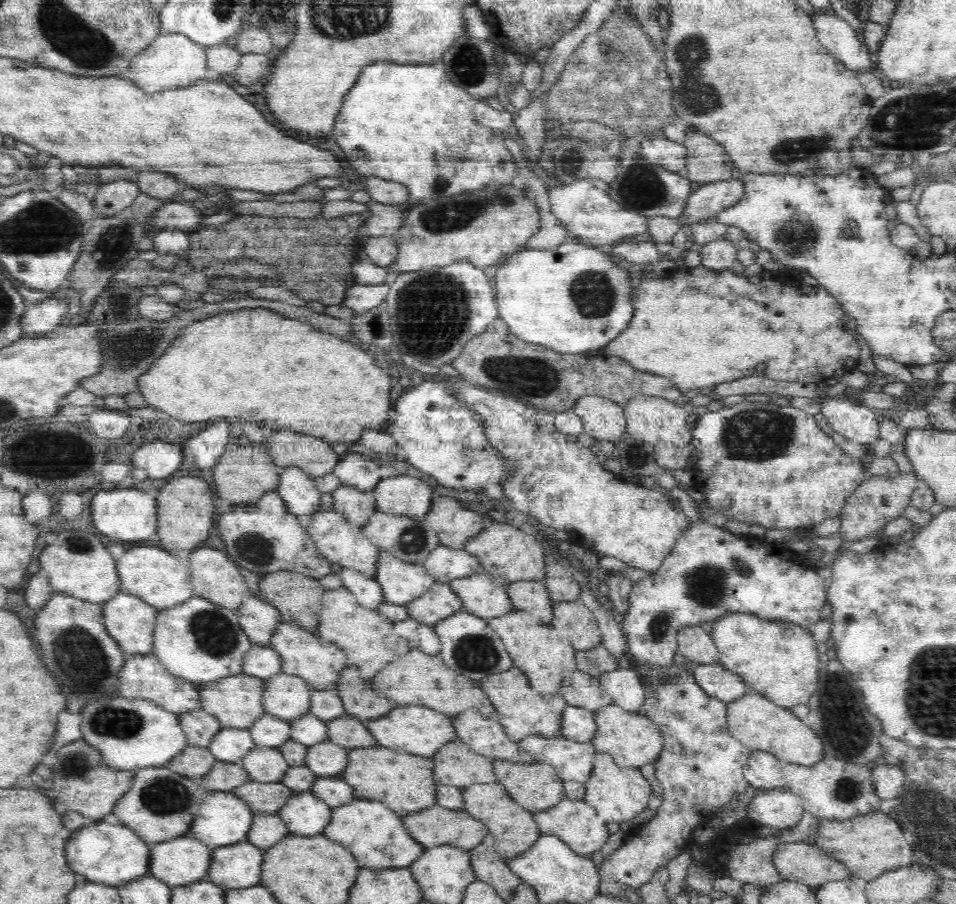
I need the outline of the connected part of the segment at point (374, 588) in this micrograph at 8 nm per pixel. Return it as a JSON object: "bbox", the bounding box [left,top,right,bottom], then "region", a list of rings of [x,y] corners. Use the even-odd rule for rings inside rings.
{"bbox":[339,568,385,610],"region":[[[347,568],[340,570],[339,576],[342,587],[354,595],[360,606],[377,610],[385,602],[382,587],[374,577],[367,577],[357,570]]]}

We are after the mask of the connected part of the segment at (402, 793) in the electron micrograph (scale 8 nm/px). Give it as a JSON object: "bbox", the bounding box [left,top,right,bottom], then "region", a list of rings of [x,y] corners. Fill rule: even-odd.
{"bbox":[340,746,436,816],"region":[[[372,746],[348,752],[348,766],[340,774],[344,782],[354,788],[356,798],[372,798],[384,802],[398,816],[418,812],[422,808],[436,804],[436,784],[432,778],[434,762],[432,758],[422,758],[414,754],[400,754],[390,748]]]}

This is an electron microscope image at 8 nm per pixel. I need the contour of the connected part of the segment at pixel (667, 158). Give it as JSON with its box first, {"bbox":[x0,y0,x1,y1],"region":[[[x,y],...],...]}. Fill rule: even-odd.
{"bbox":[640,136,687,173],"region":[[[662,136],[662,140],[646,138],[640,144],[640,156],[646,158],[650,165],[658,165],[670,172],[683,173],[687,165],[687,150],[683,143],[670,141]]]}

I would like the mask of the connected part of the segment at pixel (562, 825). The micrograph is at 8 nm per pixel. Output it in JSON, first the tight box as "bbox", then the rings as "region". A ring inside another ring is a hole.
{"bbox":[533,796,610,856],"region":[[[565,796],[556,806],[535,812],[533,817],[542,834],[552,833],[559,836],[574,852],[582,856],[590,856],[601,849],[610,836],[607,832],[610,817],[606,812],[598,812],[598,808],[586,804],[584,798],[570,799]]]}

